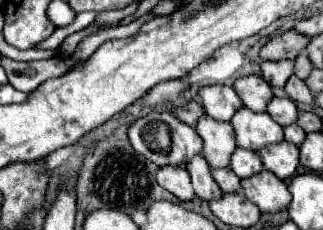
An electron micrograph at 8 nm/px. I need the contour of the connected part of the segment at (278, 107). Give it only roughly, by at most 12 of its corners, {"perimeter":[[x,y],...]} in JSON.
{"perimeter":[[271,98],[267,114],[281,126],[297,122],[297,106],[289,98]]}

